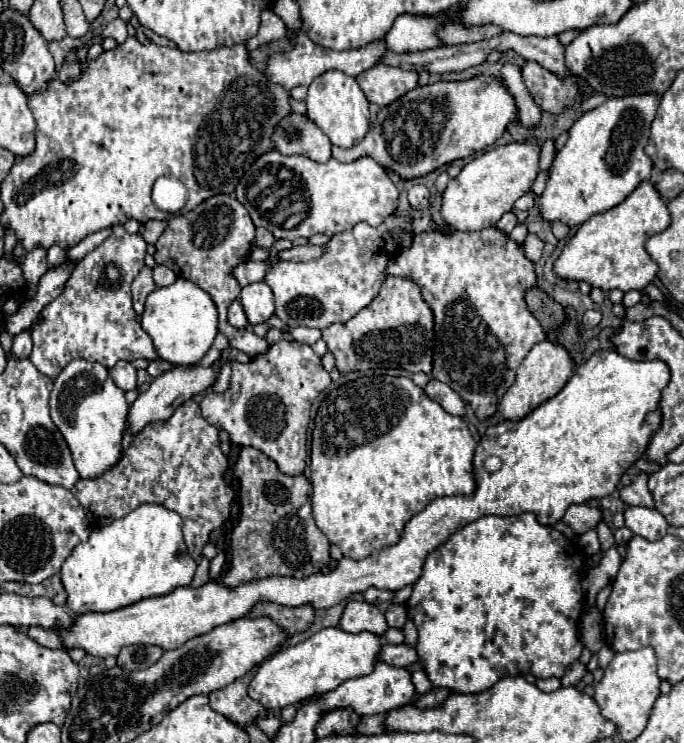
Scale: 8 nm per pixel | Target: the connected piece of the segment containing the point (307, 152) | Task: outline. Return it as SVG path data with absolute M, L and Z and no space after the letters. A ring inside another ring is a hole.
M292 112L288 118L280 120L272 134L274 148L286 156L308 156L316 162L330 160L330 140L328 136L306 116Z

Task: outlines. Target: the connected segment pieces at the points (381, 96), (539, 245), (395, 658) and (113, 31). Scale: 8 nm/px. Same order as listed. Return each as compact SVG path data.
M378 64L366 72L362 72L356 82L364 90L366 98L374 104L388 106L396 98L404 96L408 90L418 86L418 74L410 70L400 70L394 66Z
M528 234L526 236L526 242L522 244L522 250L524 250L524 256L536 264L540 258L542 258L542 248L544 248L544 242L538 240L534 234Z
M382 644L382 650L378 654L378 662L386 662L390 666L404 668L404 666L410 666L410 664L418 662L418 654L416 654L414 648L410 648L406 644L398 644L398 646Z
M116 18L112 22L106 24L106 28L100 32L100 38L114 38L118 44L122 44L126 40L128 32L126 32L126 22Z

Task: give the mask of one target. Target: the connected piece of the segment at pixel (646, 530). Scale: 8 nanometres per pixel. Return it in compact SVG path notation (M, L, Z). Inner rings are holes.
M632 506L624 512L624 518L626 518L626 526L650 540L650 542L656 542L660 538L664 538L666 530L668 530L668 524L664 520L664 516L658 512L658 510L652 510L652 508L646 508L646 506Z

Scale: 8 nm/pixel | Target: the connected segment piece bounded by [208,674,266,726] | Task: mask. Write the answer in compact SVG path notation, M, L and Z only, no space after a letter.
M246 674L244 678L238 678L236 682L228 684L226 688L214 690L208 696L210 698L210 708L216 710L218 714L226 716L228 720L232 720L238 726L250 724L250 722L254 722L256 716L266 714L264 706L260 706L260 702L252 700L246 694L250 680L252 680L252 674Z

